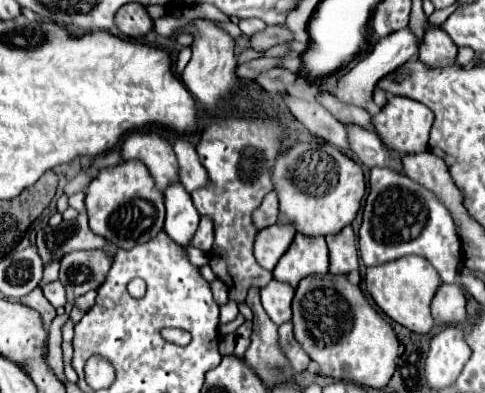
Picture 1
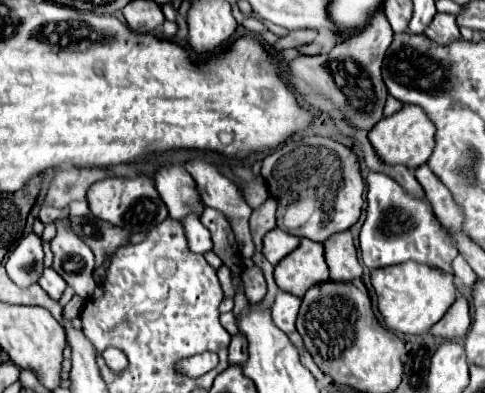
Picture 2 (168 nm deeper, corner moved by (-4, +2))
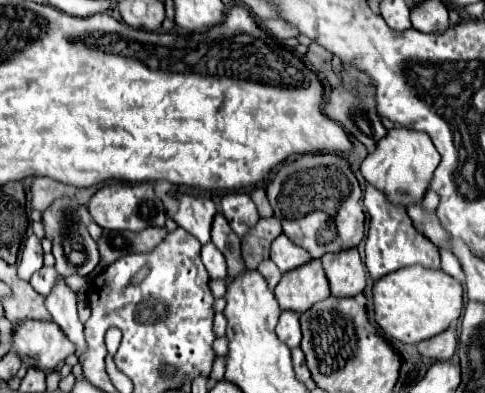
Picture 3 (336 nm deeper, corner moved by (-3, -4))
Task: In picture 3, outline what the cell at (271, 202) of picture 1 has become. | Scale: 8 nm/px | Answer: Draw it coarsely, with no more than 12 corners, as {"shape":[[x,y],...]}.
{"shape":[[261,218],[243,236],[241,250],[249,270],[269,260],[281,224]]}

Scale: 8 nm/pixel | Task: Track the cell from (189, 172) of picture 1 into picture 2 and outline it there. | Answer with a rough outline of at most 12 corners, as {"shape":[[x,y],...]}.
{"shape":[[202,160],[186,164],[204,204],[228,218],[252,258],[252,208],[238,186]]}

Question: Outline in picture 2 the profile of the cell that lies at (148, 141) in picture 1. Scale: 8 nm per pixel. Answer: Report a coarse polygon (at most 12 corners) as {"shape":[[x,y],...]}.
{"shape":[[182,164],[156,174],[172,218],[202,216],[196,182]]}

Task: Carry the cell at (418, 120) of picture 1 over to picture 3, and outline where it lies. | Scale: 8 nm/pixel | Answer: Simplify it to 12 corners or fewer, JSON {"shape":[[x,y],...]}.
{"shape":[[391,128],[361,174],[391,202],[423,198],[441,156],[425,132]]}

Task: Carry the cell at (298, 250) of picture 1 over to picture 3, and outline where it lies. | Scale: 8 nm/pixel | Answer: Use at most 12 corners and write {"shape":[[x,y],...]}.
{"shape":[[321,260],[285,272],[273,292],[281,310],[299,314],[325,300]]}

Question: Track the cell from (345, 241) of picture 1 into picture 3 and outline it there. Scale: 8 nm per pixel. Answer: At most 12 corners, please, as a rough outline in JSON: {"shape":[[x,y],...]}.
{"shape":[[349,248],[321,256],[331,294],[355,296],[367,270]]}

